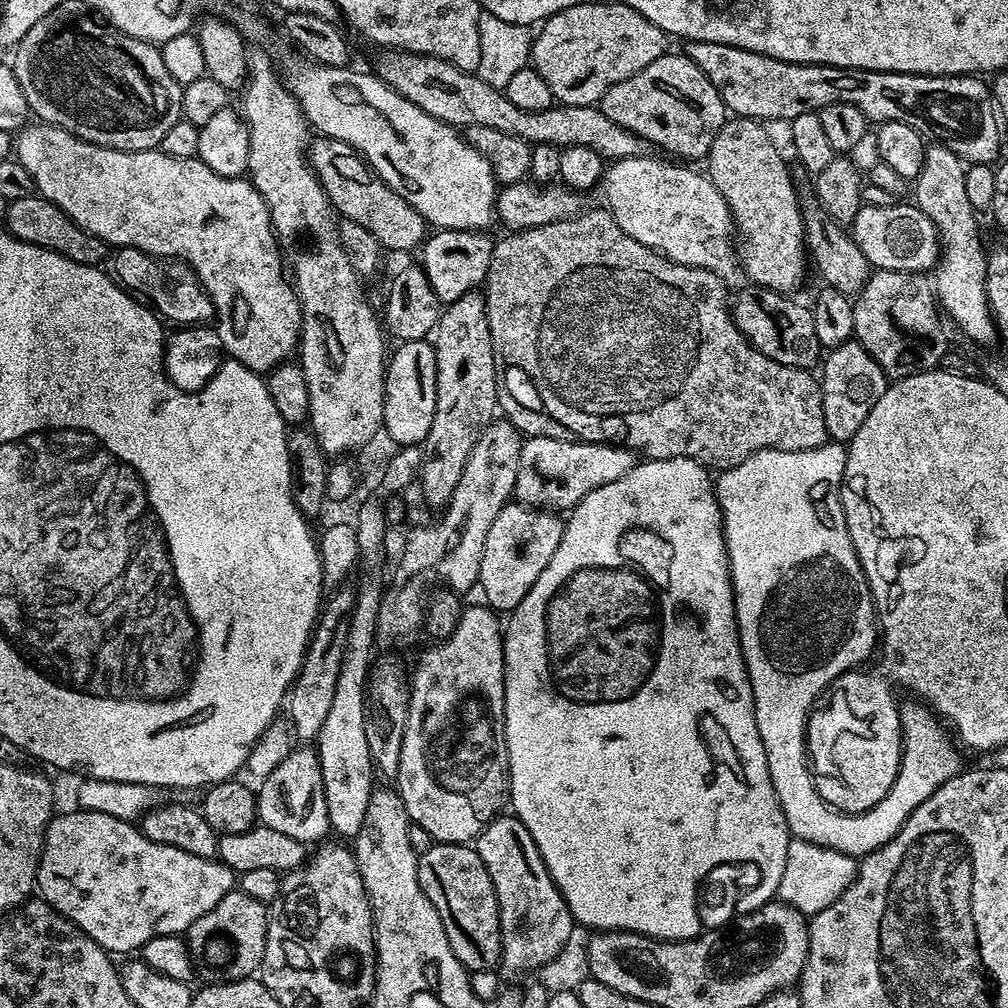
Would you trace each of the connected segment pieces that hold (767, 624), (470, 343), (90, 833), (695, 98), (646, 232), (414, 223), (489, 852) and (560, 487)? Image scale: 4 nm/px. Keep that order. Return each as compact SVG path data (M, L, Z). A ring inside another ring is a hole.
M829 443L795 454L767 448L765 452L758 452L736 464L731 470L721 471L720 480L718 476L714 487L720 500L720 513L724 516L724 540L728 543L732 590L736 594L740 648L748 663L758 734L766 750L766 766L770 770L775 799L782 806L782 814L788 818L789 833L794 834L795 839L806 840L822 848L833 848L853 858L863 858L890 842L890 838L902 830L906 818L910 818L910 814L914 814L914 810L922 806L922 802L926 802L938 786L961 771L962 764L944 733L945 725L938 719L937 713L927 703L901 703L900 769L882 802L865 812L839 812L821 800L812 787L812 770L806 766L806 714L811 713L818 697L832 681L851 673L852 664L862 663L868 651L872 652L875 648L877 651L878 648L876 602L870 598L872 588L862 575L850 530L844 527L846 514L838 495L838 489L844 482L845 455L843 447Z
M473 290L462 294L441 311L434 333L436 349L436 405L430 434L423 442L424 461L418 485L424 500L432 508L443 509L462 478L466 458L474 442L498 412L498 361L492 348L492 331L484 293Z
M75 810L76 812L64 812L53 815L48 821L48 828L44 831L44 849L40 852L40 861L38 862L38 870L36 871L36 888L39 895L46 901L50 907L56 912L66 917L70 922L77 924L90 938L94 938L94 942L98 942L104 947L105 952L109 954L117 954L116 952L128 952L124 954L132 954L135 950L143 949L146 942L150 942L150 938L161 934L166 936L174 936L177 934L187 933L188 928L198 918L202 918L202 914L206 914L210 910L214 910L214 906L218 902L222 902L222 898L226 898L226 894L233 891L234 873L231 868L221 864L219 859L207 860L206 858L198 858L194 854L186 854L186 850L178 850L174 846L166 846L154 842L150 838L146 838L144 833L140 831L135 823L119 820L110 814L102 814L101 812L86 812L83 810Z
M665 54L662 58L650 62L646 70L638 70L638 74L626 78L626 82L618 82L610 86L610 90L606 90L606 94L600 99L598 107L606 114L606 118L610 118L610 122L618 122L618 126L638 134L653 149L661 148L662 151L669 152L664 154L684 162L703 161L720 128L726 123L724 99L720 97L710 78L702 74L702 70L689 56L672 55Z
M649 154L622 158L613 160L607 165L602 177L602 189L604 188L604 196L608 199L607 211L611 212L618 226L622 226L626 234L630 234L630 238L642 242L642 246L650 246L675 264L708 268L711 272L723 273L724 268L731 266L732 256L734 260L734 246L732 250L734 221L732 211L728 209L728 203L703 171L691 172L688 169L691 167L681 166L667 159L655 160L654 156Z
M317 135L306 149L308 165L320 180L333 209L343 219L366 226L374 238L385 248L396 252L419 249L426 239L426 221L395 192L376 172L368 167L363 156L349 150L346 142L338 142L329 136Z
M501 814L485 826L484 831L474 841L476 853L482 858L498 898L500 911L500 958L498 972L505 981L516 982L527 972L535 973L544 964L559 957L559 952L568 944L572 936L574 921L568 903L562 898L559 888L552 881L550 870L534 842L530 830L515 814Z
M529 436L521 443L514 496L537 510L571 510L590 490L622 478L634 467L633 453L615 444L588 444L559 436Z

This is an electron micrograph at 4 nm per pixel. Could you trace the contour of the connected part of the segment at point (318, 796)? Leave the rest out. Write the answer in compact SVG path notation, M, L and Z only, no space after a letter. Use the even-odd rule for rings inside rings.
M296 746L291 749L288 757L266 778L256 796L256 810L259 823L282 830L282 834L290 834L290 838L295 840L323 841L323 836L329 835L320 757L315 747Z

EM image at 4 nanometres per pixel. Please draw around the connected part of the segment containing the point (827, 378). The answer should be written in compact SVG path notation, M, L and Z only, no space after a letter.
M855 339L846 341L842 346L831 349L823 357L824 376L819 377L822 394L822 410L826 414L826 430L829 437L836 442L851 442L854 434L862 430L866 414L874 410L874 402L882 398L890 380L884 375L882 366L870 358L870 354Z

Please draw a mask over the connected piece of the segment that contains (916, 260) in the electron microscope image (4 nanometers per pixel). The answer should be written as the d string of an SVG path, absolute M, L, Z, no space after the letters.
M897 202L894 206L864 204L851 222L850 231L873 269L927 273L937 267L942 251L940 236L936 233L934 222L926 218L915 203Z

